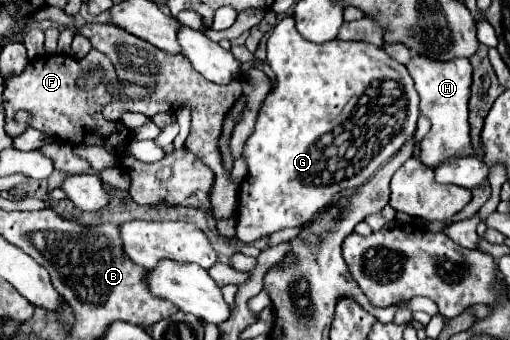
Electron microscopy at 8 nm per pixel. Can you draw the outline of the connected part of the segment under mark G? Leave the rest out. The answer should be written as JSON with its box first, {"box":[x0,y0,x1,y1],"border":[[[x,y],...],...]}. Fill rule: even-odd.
{"box":[238,16,418,244],"border":[[[286,16],[268,38],[268,64],[278,78],[278,88],[268,94],[256,130],[246,140],[248,176],[238,190],[238,240],[244,244],[282,228],[306,226],[336,194],[364,184],[390,160],[414,134],[418,122],[418,94],[408,70],[374,44],[344,40],[312,44],[298,34],[294,18]]]}

